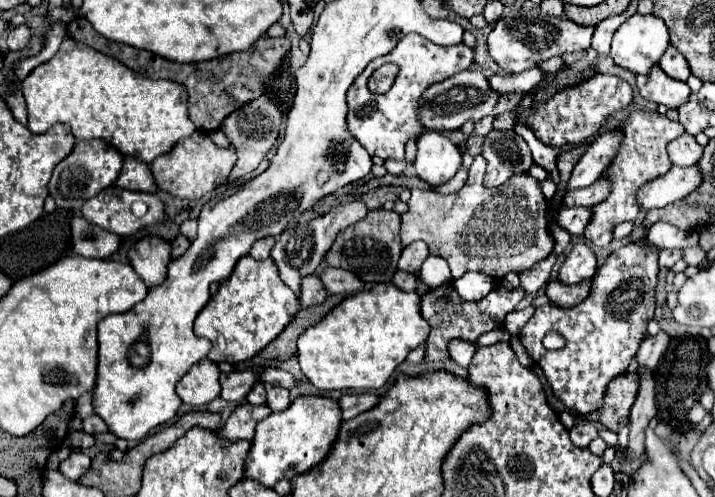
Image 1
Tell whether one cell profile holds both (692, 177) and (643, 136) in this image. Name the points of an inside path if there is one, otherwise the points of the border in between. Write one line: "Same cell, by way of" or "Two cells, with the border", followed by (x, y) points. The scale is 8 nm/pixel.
Two cells, with the border (643, 211), (637, 199), (638, 190), (644, 184), (650, 183), (652, 180), (666, 174), (673, 165)

